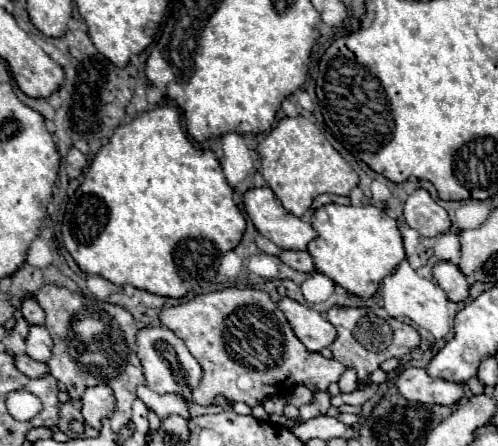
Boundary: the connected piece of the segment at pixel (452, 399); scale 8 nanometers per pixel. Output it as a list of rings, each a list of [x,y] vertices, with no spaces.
[[[406,368],[396,380],[398,392],[418,404],[456,404],[462,398],[462,384],[430,378],[424,368]]]

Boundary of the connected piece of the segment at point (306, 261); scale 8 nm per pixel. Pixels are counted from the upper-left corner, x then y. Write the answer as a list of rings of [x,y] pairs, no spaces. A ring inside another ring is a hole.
[[[282,250],[282,254],[278,258],[294,270],[300,270],[300,272],[312,272],[314,270],[314,262],[306,250]]]

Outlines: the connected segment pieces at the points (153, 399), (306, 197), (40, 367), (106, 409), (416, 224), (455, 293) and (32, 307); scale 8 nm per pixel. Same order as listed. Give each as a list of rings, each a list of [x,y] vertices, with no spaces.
[[[140,386],[140,388],[138,388],[138,396],[140,396],[140,400],[142,400],[150,410],[154,410],[160,418],[164,418],[164,416],[168,416],[168,414],[174,414],[174,412],[180,412],[180,410],[186,406],[182,398],[178,400],[178,396],[172,396],[172,394],[160,396],[160,394],[148,390],[146,386]]]
[[[304,116],[282,118],[276,128],[258,144],[256,152],[262,162],[260,174],[274,190],[282,206],[294,216],[306,214],[318,194],[328,192],[348,196],[350,190],[358,186],[358,174],[354,172],[354,168],[332,148],[318,126]]]
[[[16,354],[16,356],[14,356],[14,364],[16,364],[16,368],[18,368],[22,374],[26,374],[28,378],[40,378],[40,376],[48,374],[48,366],[46,366],[46,364],[36,362],[36,360],[32,360],[30,356],[26,356],[26,354]]]
[[[102,384],[102,386],[94,386],[94,388],[86,388],[84,396],[82,396],[82,416],[84,422],[96,430],[100,430],[100,420],[102,418],[110,418],[114,412],[114,396],[112,390]]]
[[[416,190],[408,196],[404,204],[406,224],[420,232],[420,236],[434,238],[450,228],[450,218],[444,208],[440,208],[426,190]]]
[[[436,262],[434,264],[434,280],[444,288],[446,296],[454,302],[468,298],[468,282],[462,270],[452,262]]]
[[[24,296],[22,298],[22,314],[28,320],[28,324],[44,324],[44,310],[38,304],[34,296]]]

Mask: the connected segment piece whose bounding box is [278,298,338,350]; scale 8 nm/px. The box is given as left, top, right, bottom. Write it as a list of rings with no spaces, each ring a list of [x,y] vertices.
[[[282,298],[278,308],[286,314],[292,330],[308,350],[322,350],[336,340],[336,328],[314,308],[290,298]]]

